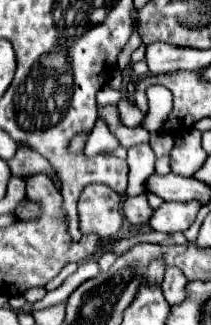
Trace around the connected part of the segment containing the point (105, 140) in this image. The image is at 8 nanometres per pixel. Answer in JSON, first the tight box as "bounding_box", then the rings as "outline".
{"bounding_box":[83,120,119,158],"outline":[[[97,120],[95,128],[93,128],[91,134],[89,134],[89,140],[87,140],[87,144],[85,144],[83,154],[89,156],[89,158],[93,158],[99,150],[103,150],[103,148],[113,150],[113,148],[117,148],[117,146],[119,146],[119,144],[117,144],[115,136],[107,130],[105,122],[103,122],[103,120]]]}

